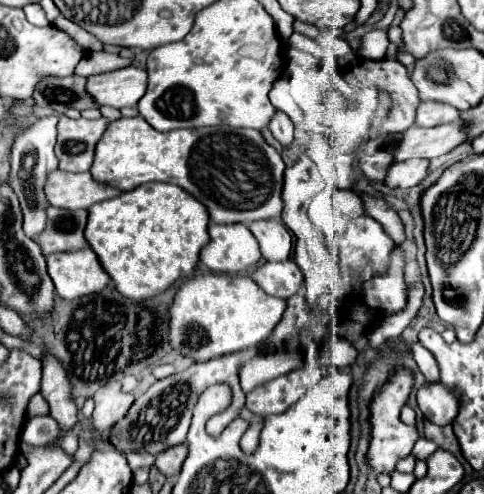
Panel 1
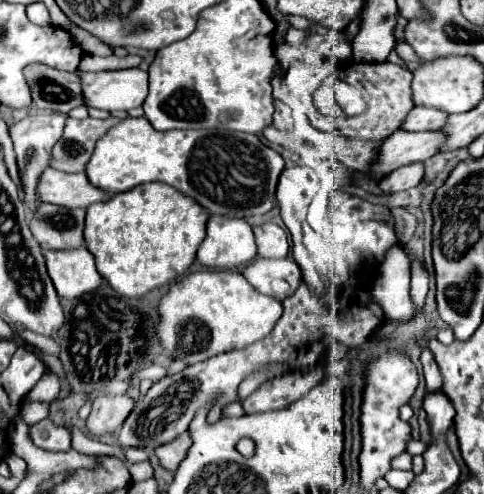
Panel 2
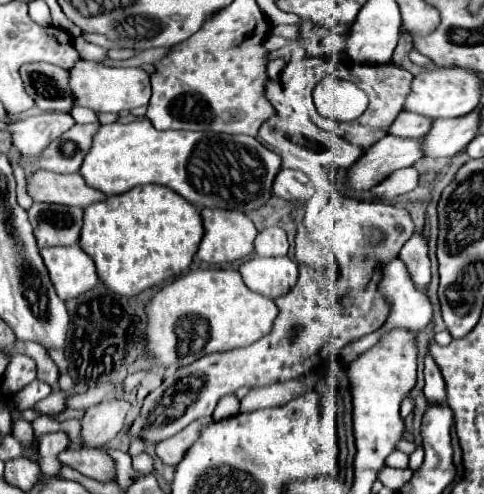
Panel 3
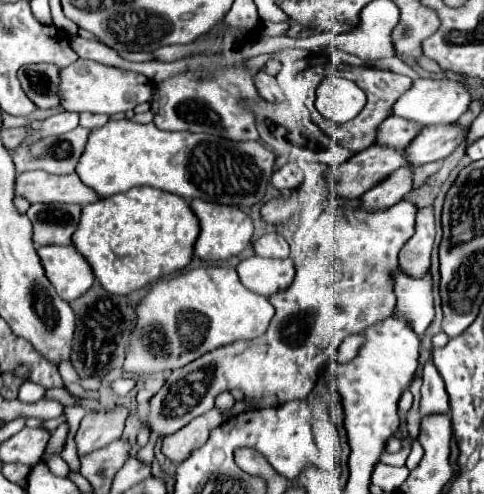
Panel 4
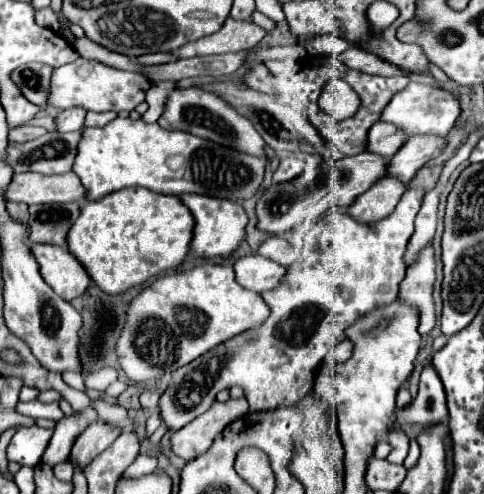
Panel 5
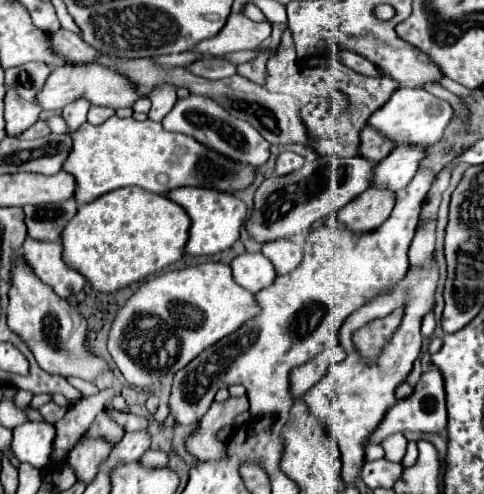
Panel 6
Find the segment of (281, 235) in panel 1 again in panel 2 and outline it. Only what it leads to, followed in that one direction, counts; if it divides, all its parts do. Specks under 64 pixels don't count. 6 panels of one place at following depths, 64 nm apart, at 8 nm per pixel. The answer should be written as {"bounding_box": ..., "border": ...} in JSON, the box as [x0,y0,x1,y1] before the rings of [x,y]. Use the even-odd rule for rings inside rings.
{"bounding_box":[254,224,290,258],"border":[[[278,224],[254,226],[254,236],[258,244],[258,254],[262,258],[286,258],[290,252],[288,234]]]}

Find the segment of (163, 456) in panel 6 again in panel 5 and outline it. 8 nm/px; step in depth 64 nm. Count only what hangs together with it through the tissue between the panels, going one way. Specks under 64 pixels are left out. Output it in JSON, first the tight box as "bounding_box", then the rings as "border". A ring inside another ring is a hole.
{"bounding_box":[122,454,158,478],"border":[[[140,454],[132,462],[132,466],[128,470],[124,470],[122,478],[140,478],[140,476],[146,476],[146,474],[150,474],[150,472],[156,470],[156,464],[158,464],[156,456],[152,456],[152,454]]]}

